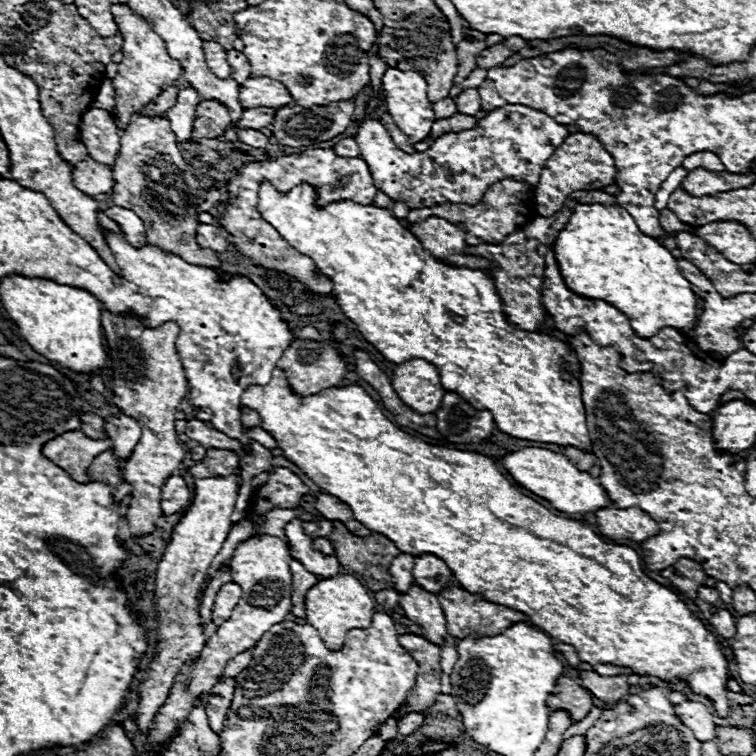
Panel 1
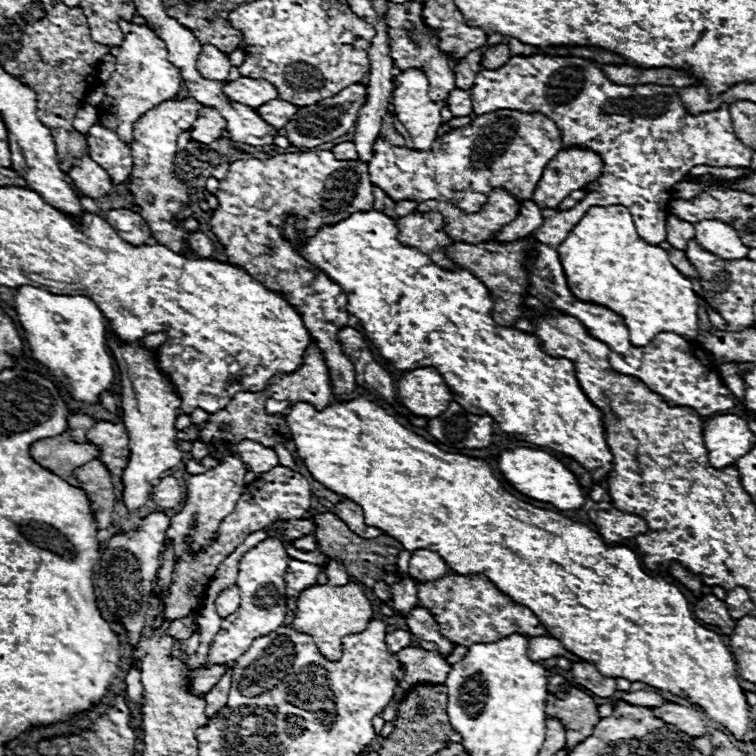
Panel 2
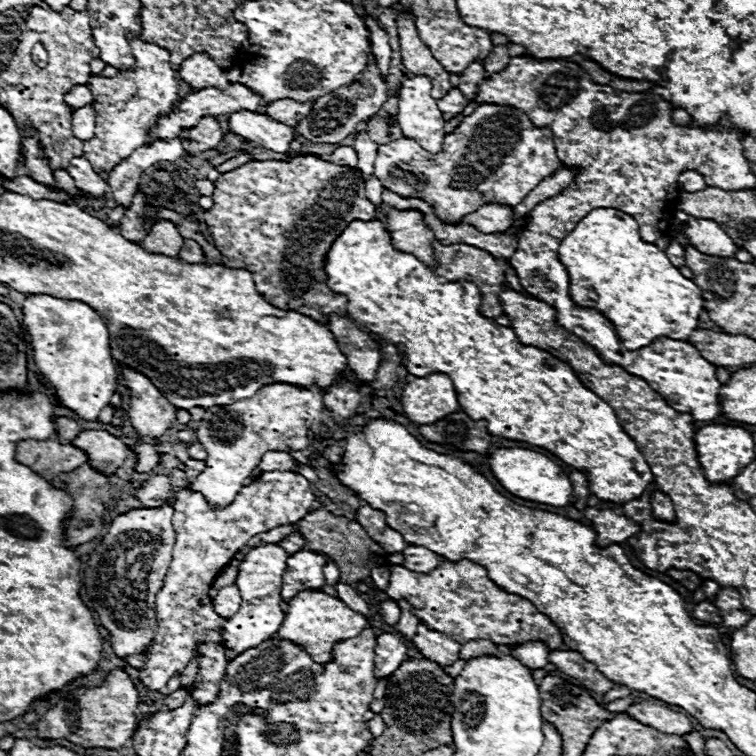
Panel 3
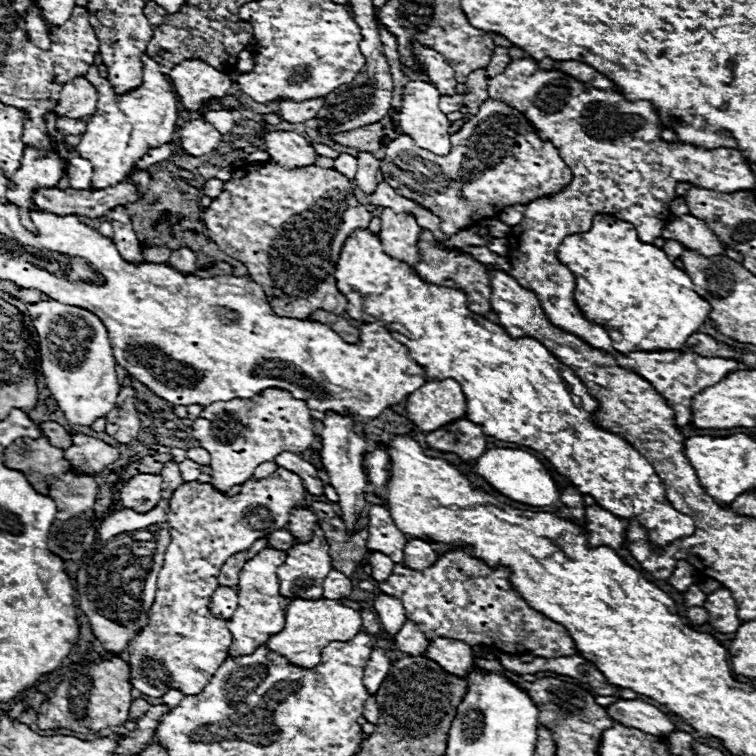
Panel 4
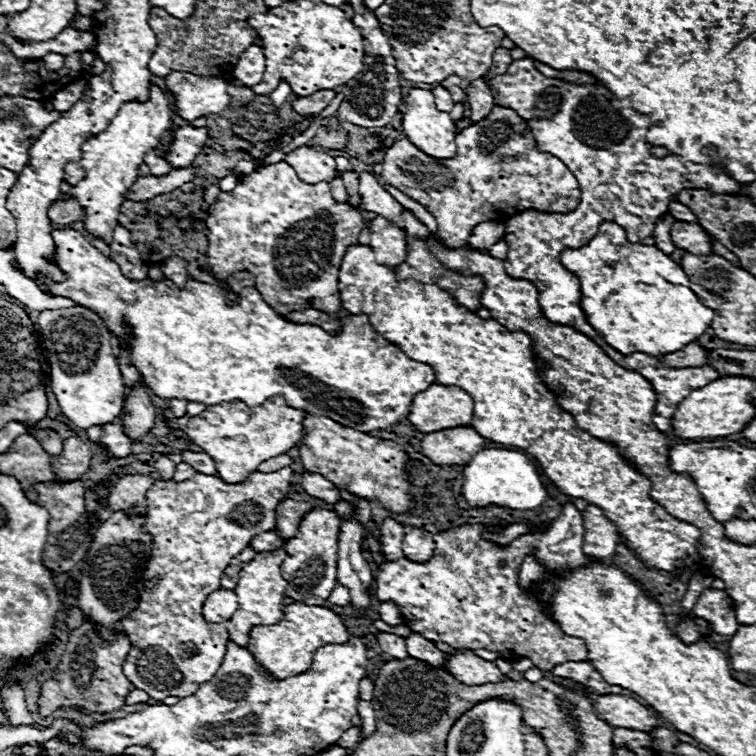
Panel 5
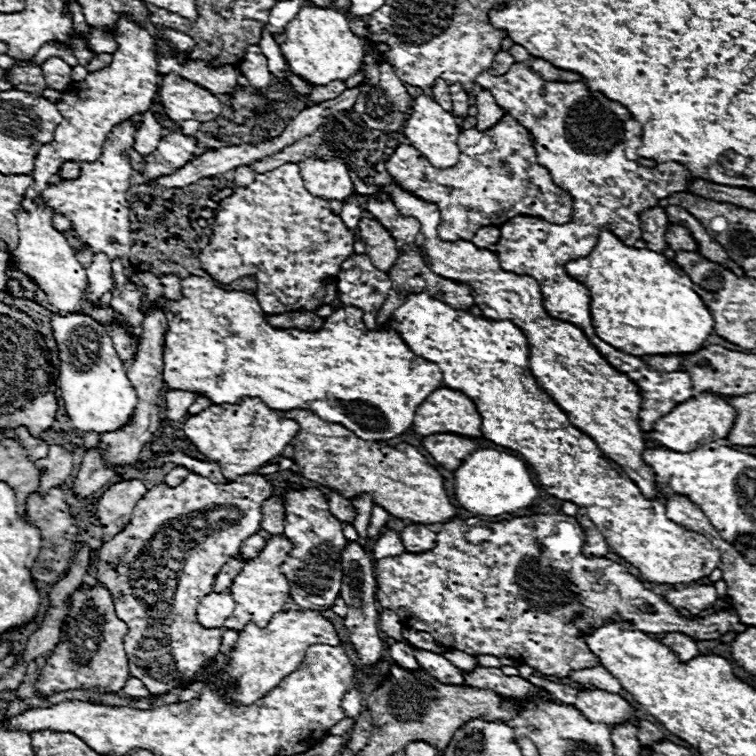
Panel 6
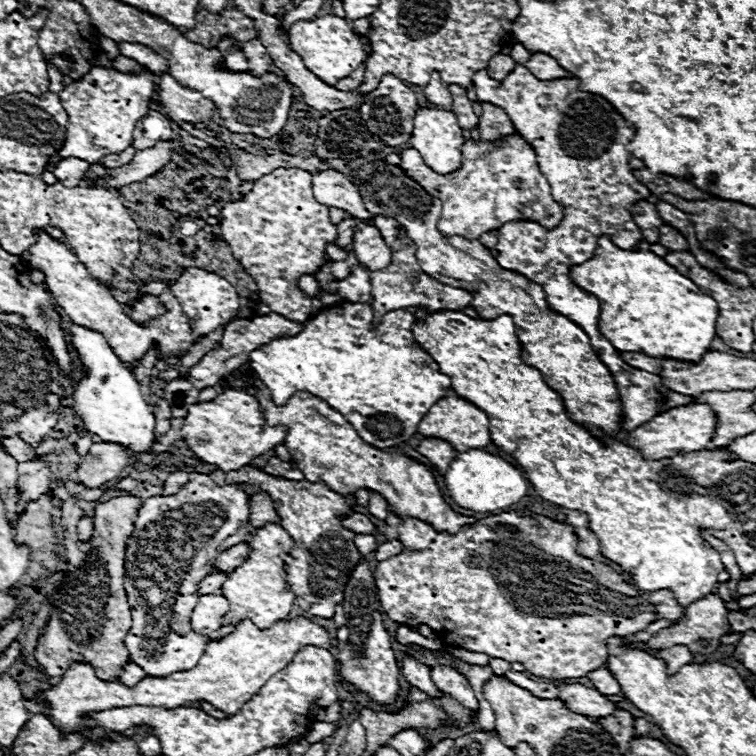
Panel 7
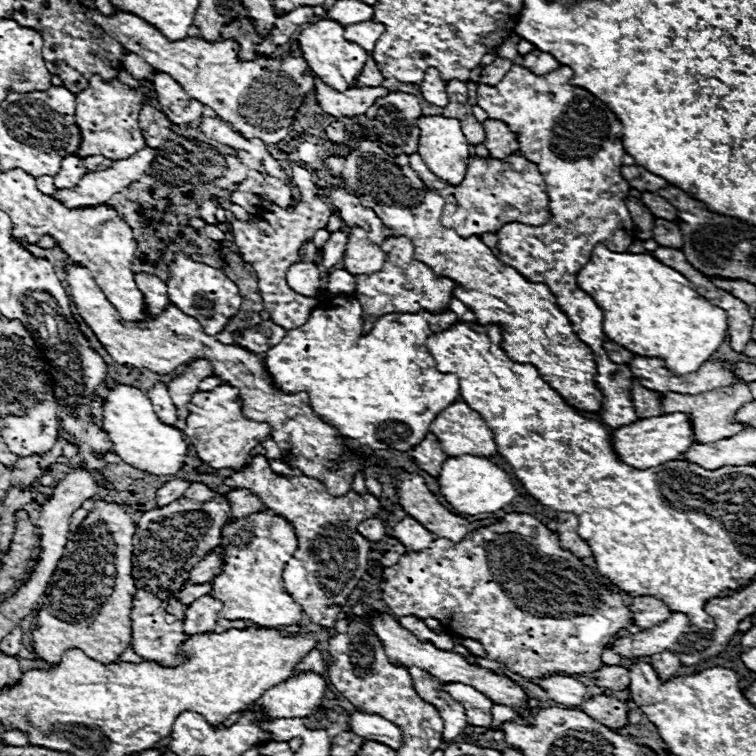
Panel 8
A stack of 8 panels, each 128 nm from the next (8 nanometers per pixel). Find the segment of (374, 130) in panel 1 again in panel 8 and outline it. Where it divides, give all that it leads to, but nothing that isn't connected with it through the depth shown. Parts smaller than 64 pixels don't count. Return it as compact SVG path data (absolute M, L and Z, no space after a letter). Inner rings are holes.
M418 152L410 154L410 168L418 172L426 188L434 188L434 192L438 192L438 196L446 200L442 224L446 224L446 228L454 228L454 232L458 232L460 236L482 236L486 232L498 232L508 222L542 226L550 220L546 182L538 172L536 164L524 160L524 156L520 154L508 156L506 160L494 160L492 156L488 158L470 156L466 176L458 186L446 184L446 180L434 176L426 168Z

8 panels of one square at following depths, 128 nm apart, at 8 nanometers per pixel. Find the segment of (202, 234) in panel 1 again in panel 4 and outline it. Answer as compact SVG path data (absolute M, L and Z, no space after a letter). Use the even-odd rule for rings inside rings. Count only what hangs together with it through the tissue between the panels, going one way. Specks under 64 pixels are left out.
M182 246L172 252L168 264L180 272L194 272L196 270L196 254L190 248Z

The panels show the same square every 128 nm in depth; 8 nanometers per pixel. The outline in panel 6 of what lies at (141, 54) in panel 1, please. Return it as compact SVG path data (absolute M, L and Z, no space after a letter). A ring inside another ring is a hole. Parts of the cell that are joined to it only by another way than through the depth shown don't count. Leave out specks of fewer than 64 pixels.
M140 116L124 120L110 132L110 140L106 140L106 148L102 148L102 156L94 160L94 164L82 164L80 178L72 182L62 182L58 186L50 186L42 192L42 198L54 212L62 212L72 220L72 228L78 232L80 240L96 254L104 252L110 260L128 258L130 246L134 240L130 238L130 212L126 202L126 192L130 188L130 178L134 168L130 164L130 150L134 148L134 134L138 130Z

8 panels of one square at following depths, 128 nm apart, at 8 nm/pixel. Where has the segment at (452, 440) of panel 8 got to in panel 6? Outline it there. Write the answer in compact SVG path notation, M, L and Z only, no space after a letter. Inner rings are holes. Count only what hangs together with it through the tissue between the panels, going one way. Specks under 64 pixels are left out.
M438 388L416 410L412 428L422 436L452 432L482 438L480 424L480 414L466 394L450 388Z

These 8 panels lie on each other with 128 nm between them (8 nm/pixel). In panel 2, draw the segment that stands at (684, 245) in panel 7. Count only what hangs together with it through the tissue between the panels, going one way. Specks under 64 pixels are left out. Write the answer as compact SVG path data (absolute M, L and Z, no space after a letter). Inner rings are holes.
M702 220L694 224L696 236L694 240L702 244L708 252L724 258L724 260L742 260L748 256L748 246L742 244L738 232L730 228L730 224L722 224L718 220Z

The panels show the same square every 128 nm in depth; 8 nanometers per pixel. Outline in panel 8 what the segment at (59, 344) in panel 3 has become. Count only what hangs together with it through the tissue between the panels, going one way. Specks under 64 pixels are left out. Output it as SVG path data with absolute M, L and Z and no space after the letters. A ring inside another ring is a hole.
M116 380L104 382L104 402L102 402L102 430L110 436L112 450L130 466L146 470L156 476L176 474L186 460L186 440L184 434L174 426L164 426L146 394L134 386L120 384Z

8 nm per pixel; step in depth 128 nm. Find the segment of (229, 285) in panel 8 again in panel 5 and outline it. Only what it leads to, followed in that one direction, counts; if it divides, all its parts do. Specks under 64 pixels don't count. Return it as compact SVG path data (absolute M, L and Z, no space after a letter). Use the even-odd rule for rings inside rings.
M54 226L52 228L52 236L54 236L54 264L58 264L58 268L62 268L64 272L64 280L62 282L52 282L52 280L44 280L44 286L54 294L54 296L62 296L62 298L70 298L74 302L78 302L80 306L84 308L90 308L92 312L98 312L104 320L106 320L106 326L112 330L112 334L118 338L118 340L124 340L124 322L128 322L132 334L134 334L134 340L130 342L128 350L130 350L130 362L138 368L140 376L144 378L144 384L160 398L164 400L188 400L188 402L202 402L206 406L212 406L212 404L220 404L220 402L234 402L234 400L242 400L246 402L248 406L256 406L256 404L262 404L266 398L270 396L276 396L276 394L282 394L286 398L286 402L294 408L304 408L308 410L310 414L318 414L318 416L326 416L326 418L332 418L336 422L340 422L342 426L348 426L348 428L354 428L358 432L370 432L370 430L382 430L394 422L398 422L400 418L408 416L408 408L412 404L412 398L416 396L416 392L420 390L426 390L430 384L436 382L434 378L434 370L428 366L428 364L422 364L422 362L414 362L410 360L396 344L384 340L376 330L372 330L372 324L368 322L368 318L364 314L358 314L356 320L352 318L352 330L342 330L338 336L332 336L328 334L324 328L320 326L314 326L314 324L294 324L294 322L286 322L284 316L276 314L264 300L262 300L262 294L254 288L254 286L248 286L248 288L242 288L240 290L240 302L238 304L228 304L226 300L226 290L218 284L206 284L206 282L198 282L198 280L188 280L184 288L178 288L172 280L160 280L160 282L154 282L150 278L144 278L144 280L130 280L122 274L120 266L104 256L96 246L92 246L78 230L70 228L70 226Z

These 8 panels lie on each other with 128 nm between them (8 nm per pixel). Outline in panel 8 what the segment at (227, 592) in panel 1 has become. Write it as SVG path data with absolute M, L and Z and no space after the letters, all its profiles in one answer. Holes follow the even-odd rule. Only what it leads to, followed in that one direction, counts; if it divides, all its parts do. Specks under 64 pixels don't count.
M202 596L194 600L188 610L186 610L186 620L184 620L184 632L186 634L204 634L204 632L214 632L218 612L222 610L222 602L214 600L212 596Z

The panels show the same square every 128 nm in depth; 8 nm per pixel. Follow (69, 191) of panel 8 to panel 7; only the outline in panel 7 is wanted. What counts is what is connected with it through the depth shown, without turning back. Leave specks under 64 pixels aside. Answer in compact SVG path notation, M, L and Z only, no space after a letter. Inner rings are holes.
M158 142L154 148L136 150L130 164L120 166L116 170L110 170L106 176L106 184L114 188L122 188L132 182L142 182L144 178L152 176L154 172L160 172L170 160L172 160L172 142Z

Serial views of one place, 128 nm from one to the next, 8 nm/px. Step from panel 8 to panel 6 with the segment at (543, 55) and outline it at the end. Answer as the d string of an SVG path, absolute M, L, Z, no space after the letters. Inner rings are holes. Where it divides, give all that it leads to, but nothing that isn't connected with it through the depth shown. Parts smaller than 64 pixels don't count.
M534 58L530 62L530 68L534 72L538 72L544 80L552 80L552 82L578 82L578 80L582 80L582 76L578 76L576 72L568 72L568 70L554 68L550 62L540 60L540 58Z

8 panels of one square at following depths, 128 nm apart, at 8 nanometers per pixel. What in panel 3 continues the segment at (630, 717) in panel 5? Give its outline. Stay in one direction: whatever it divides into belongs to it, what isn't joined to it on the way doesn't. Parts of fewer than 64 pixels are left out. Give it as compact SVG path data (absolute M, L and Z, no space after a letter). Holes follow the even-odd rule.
M636 702L626 710L630 716L634 716L638 722L652 726L660 732L670 734L688 734L692 732L692 722L686 714L674 712L660 704L648 704L648 702Z

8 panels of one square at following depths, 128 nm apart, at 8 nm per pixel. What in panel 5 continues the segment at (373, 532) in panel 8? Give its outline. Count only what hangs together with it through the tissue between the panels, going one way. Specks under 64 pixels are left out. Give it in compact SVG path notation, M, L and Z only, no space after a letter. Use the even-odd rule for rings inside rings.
M312 472L302 474L302 488L308 496L314 496L314 498L324 500L328 504L334 504L340 498L340 492L332 482L328 482L322 476L314 476Z

